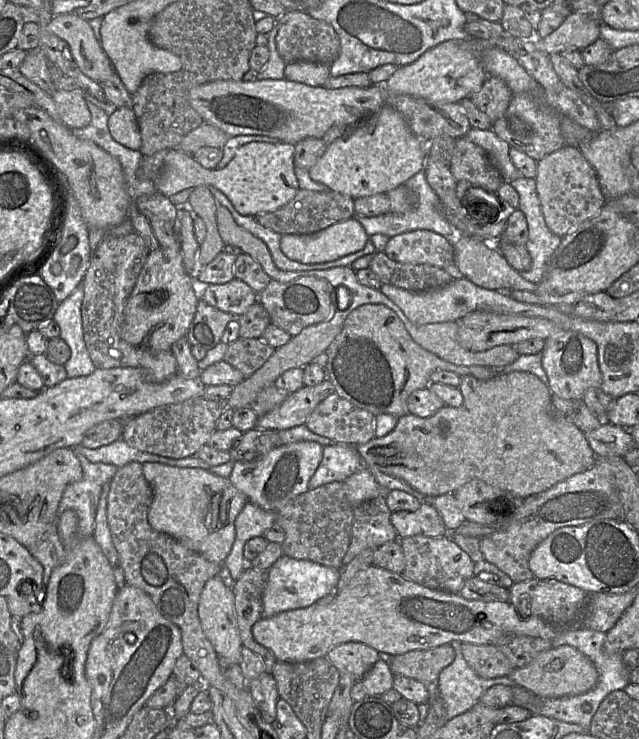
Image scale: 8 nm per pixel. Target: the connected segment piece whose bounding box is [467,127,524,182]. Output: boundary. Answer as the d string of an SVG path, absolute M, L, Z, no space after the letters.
M471 127L467 133L467 138L485 150L504 181L512 182L524 177L509 157L510 145L500 139L491 128L480 130Z

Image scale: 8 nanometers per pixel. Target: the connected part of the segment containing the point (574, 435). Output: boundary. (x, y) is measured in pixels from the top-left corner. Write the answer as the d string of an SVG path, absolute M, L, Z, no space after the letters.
M522 371L498 373L489 380L465 375L461 377L459 389L463 395L460 406L443 406L427 418L412 414L397 417L397 424L390 433L356 445L363 463L371 470L403 480L432 498L452 494L475 479L508 491L515 498L525 498L541 493L595 463L597 457L585 433L565 417L553 415L552 392L534 374Z

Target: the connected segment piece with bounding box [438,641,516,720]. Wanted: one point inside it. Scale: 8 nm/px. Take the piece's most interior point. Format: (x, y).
(460, 688)

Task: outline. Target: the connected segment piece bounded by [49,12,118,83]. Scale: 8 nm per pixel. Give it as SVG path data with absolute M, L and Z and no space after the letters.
M74 12L58 14L51 18L49 28L68 43L74 60L89 78L102 83L113 75L118 75L95 37L89 20Z

